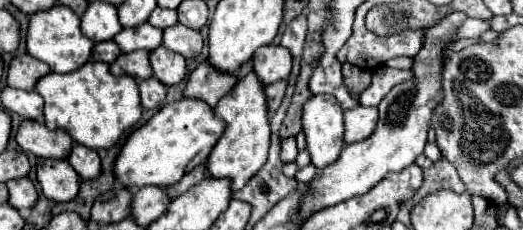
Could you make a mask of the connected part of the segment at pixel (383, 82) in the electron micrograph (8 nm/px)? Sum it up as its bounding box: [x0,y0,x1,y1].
[360,67,414,107]

